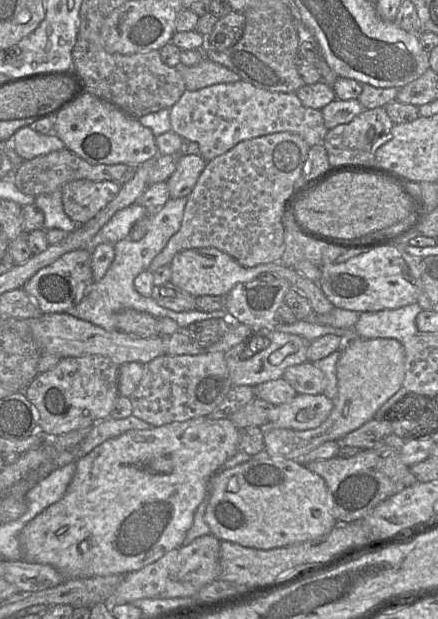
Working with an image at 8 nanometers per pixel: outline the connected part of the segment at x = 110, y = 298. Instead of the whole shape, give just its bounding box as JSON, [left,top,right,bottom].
[68,198,229,331]

